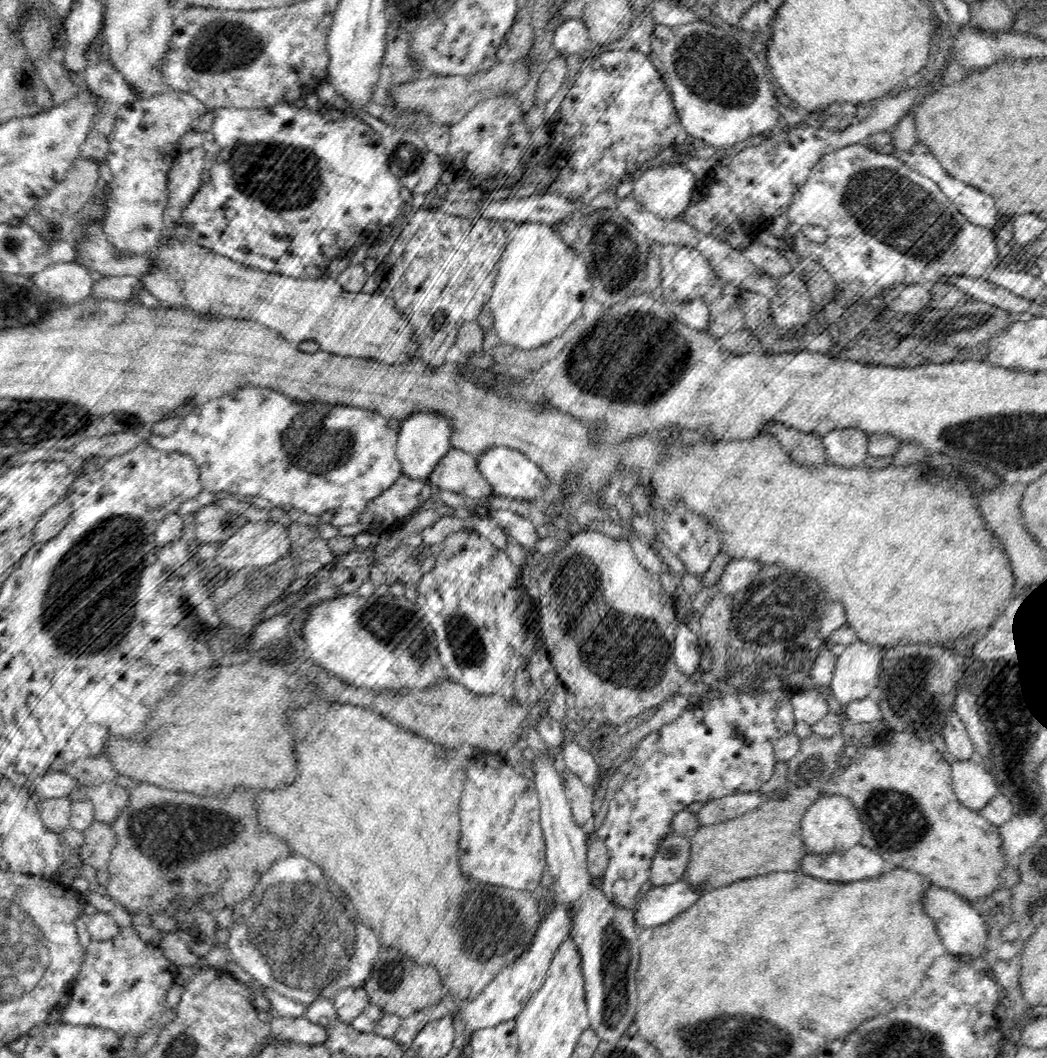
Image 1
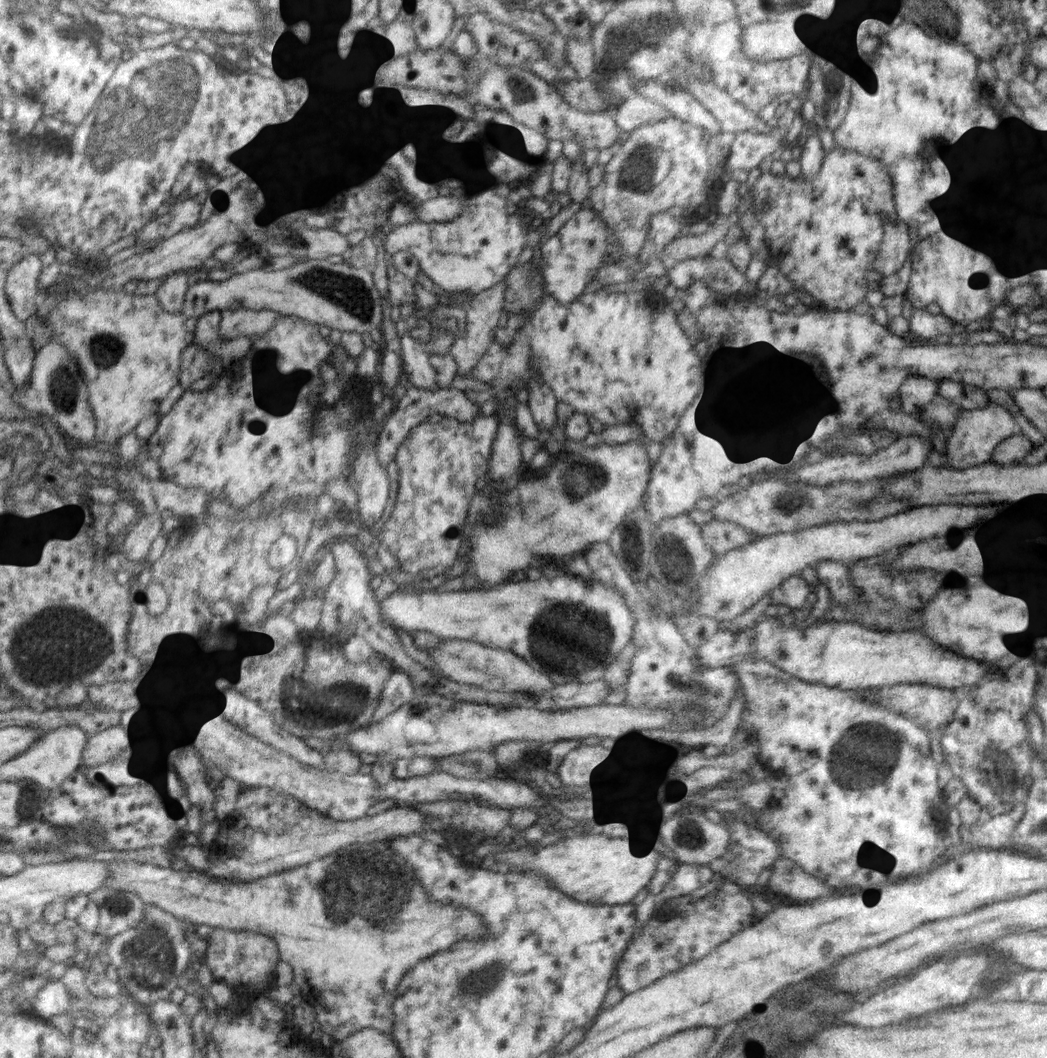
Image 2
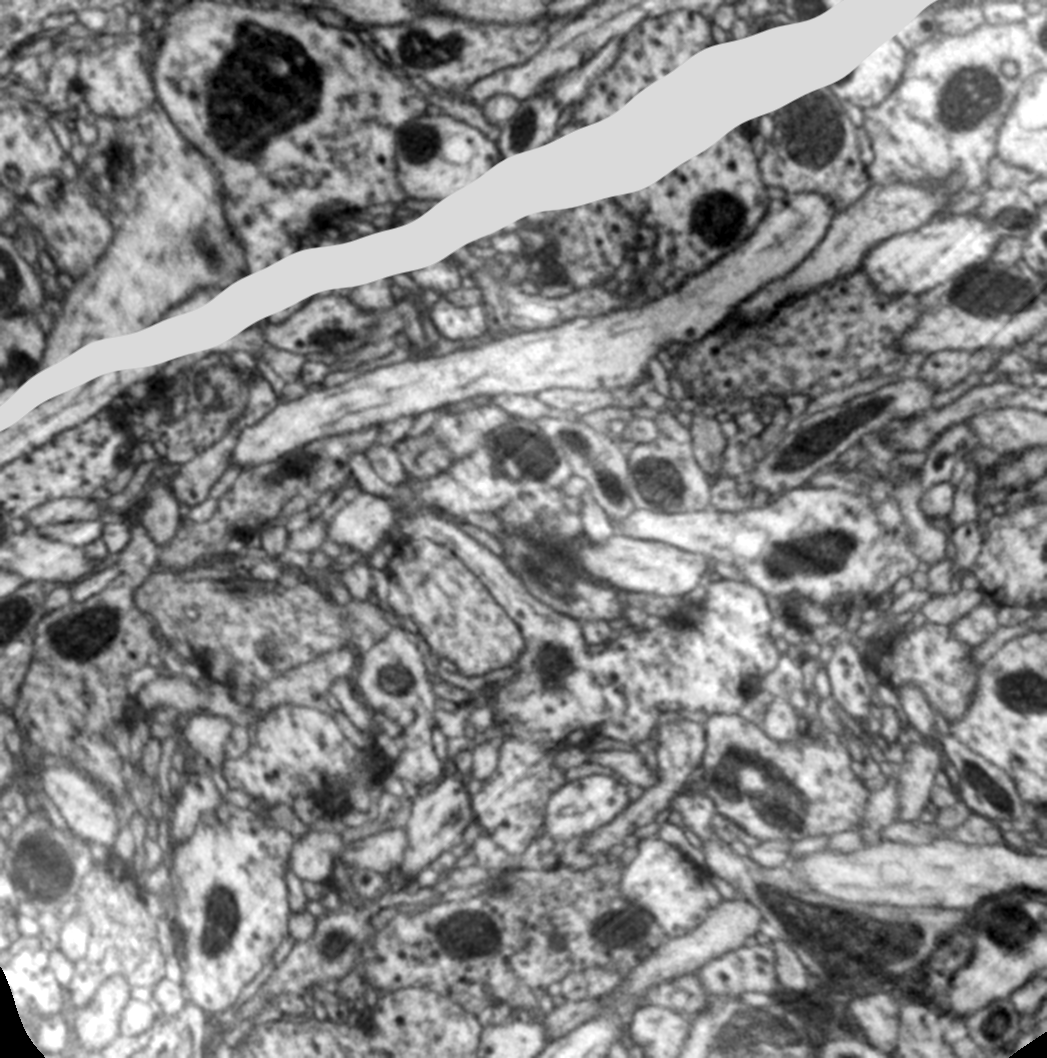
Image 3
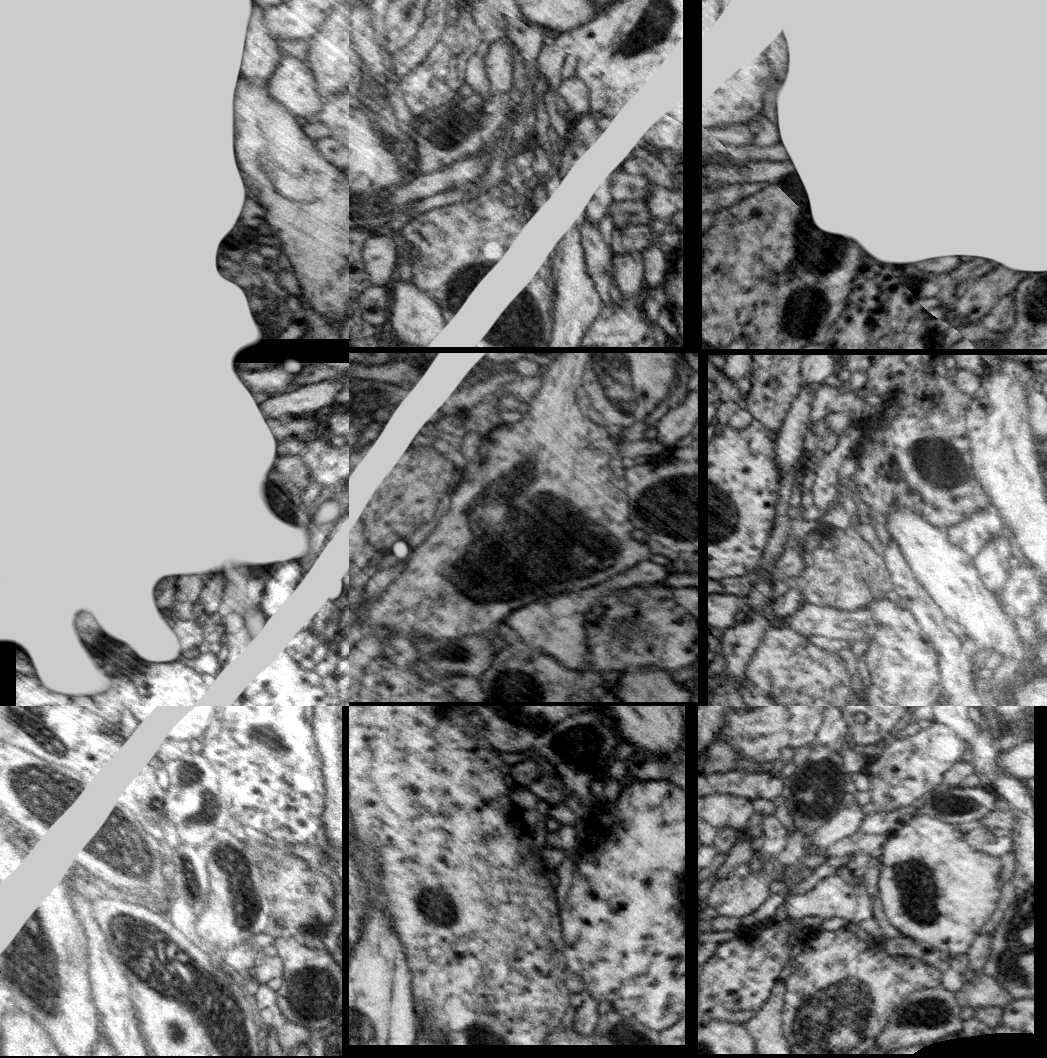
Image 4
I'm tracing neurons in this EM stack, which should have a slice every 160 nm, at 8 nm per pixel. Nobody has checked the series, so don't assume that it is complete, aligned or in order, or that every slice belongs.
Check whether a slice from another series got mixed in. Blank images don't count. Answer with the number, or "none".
1

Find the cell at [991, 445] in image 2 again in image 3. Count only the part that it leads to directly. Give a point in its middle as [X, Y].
[1011, 430]

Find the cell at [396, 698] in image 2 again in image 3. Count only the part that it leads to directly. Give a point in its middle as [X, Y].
[709, 656]

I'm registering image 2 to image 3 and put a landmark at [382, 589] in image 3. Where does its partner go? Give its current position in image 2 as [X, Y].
[375, 549]

